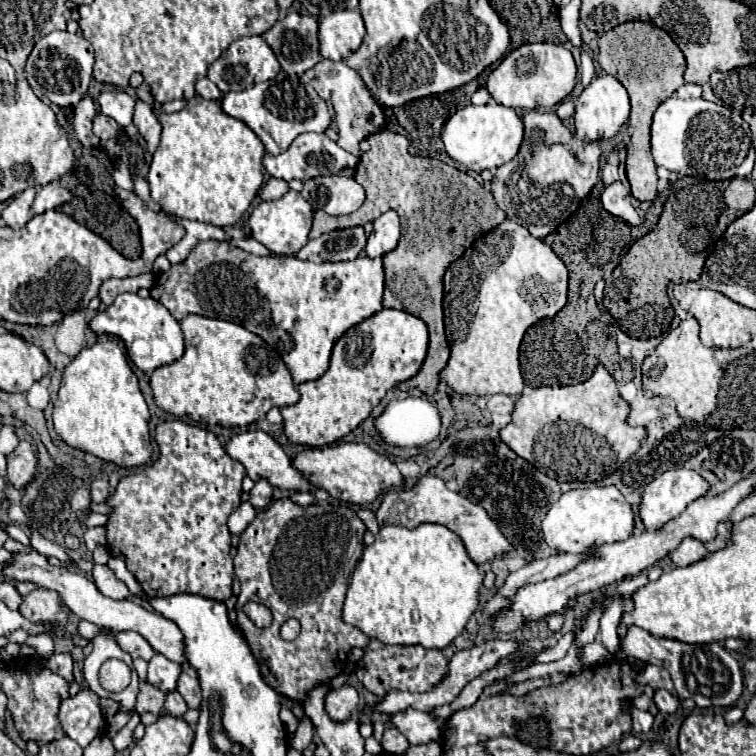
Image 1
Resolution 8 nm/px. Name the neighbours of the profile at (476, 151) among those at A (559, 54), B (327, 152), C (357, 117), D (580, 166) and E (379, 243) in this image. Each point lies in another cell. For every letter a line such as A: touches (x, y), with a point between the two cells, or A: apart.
A: touches (502, 104)
B: apart
C: apart
D: touches (518, 148)
E: apart

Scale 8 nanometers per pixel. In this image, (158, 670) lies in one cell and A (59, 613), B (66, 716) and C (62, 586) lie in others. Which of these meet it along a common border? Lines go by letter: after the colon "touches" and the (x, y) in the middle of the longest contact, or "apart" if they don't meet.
A: apart
B: apart
C: touches (168, 658)

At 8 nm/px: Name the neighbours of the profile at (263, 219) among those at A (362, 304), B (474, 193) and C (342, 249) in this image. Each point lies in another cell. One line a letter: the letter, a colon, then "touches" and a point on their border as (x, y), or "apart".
A: touches (279, 255)
B: touches (311, 225)
C: touches (302, 246)

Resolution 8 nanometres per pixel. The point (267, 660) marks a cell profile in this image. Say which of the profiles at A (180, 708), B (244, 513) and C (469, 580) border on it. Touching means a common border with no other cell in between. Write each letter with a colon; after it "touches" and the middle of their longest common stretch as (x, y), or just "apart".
A: apart
B: touches (249, 523)
C: touches (345, 597)

